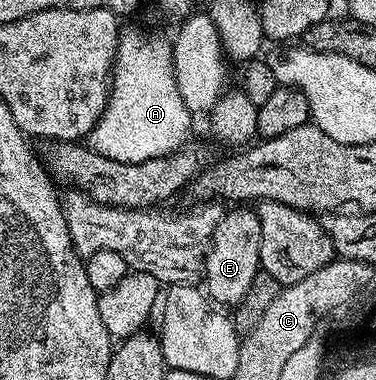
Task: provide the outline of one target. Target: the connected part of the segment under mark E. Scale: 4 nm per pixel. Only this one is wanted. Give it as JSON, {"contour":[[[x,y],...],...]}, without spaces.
{"contour":[[[232,206],[221,220],[217,219],[212,226],[212,234],[207,241],[208,253],[202,256],[202,272],[204,268],[204,284],[208,300],[217,305],[234,306],[250,290],[250,282],[254,282],[260,267],[260,246],[262,232],[260,220],[255,211],[248,206]]]}

